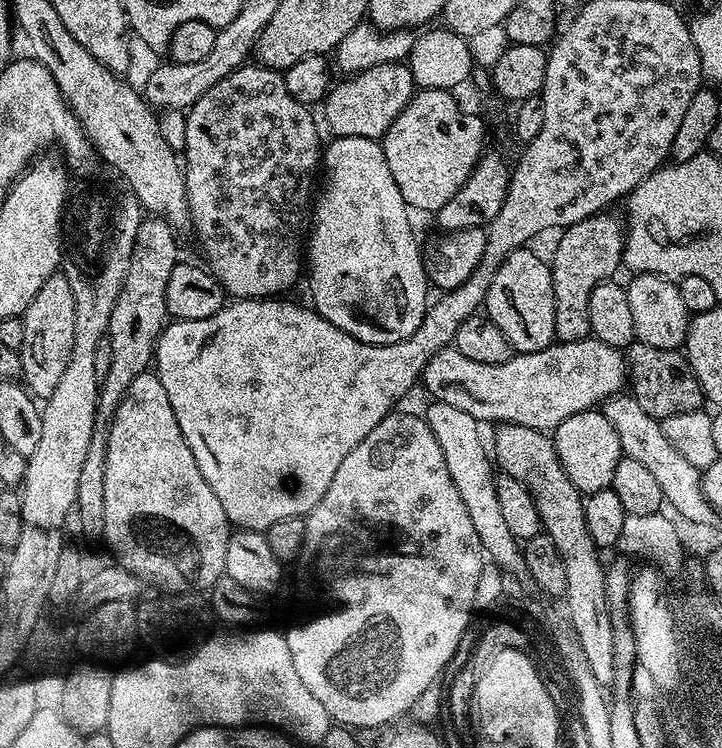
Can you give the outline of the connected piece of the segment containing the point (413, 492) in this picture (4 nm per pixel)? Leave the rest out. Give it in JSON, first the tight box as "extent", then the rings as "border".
{"extent":[286,411,486,730],"border":[[[400,411],[389,412],[386,418],[382,418],[382,422],[378,422],[378,426],[374,426],[374,430],[370,430],[370,434],[366,434],[366,438],[362,438],[362,442],[358,442],[358,446],[354,446],[354,450],[350,450],[350,454],[346,454],[346,458],[342,458],[326,494],[322,494],[322,502],[318,502],[318,506],[308,512],[304,520],[304,555],[298,561],[299,567],[304,567],[304,589],[300,592],[304,605],[300,608],[300,621],[286,628],[290,659],[294,661],[303,684],[310,690],[310,694],[314,694],[314,698],[318,698],[318,702],[322,702],[326,714],[330,714],[337,725],[349,730],[380,727],[383,729],[407,717],[414,702],[418,702],[418,697],[431,684],[441,679],[444,667],[450,662],[450,658],[454,657],[454,652],[462,641],[463,632],[472,624],[478,574],[482,574],[486,567],[484,547],[482,542],[478,542],[478,533],[475,532],[466,505],[462,503],[458,489],[454,486],[454,478],[450,478],[450,470],[446,470],[442,446],[438,446],[434,432],[424,421],[423,415],[416,413],[415,416],[412,412]]]}

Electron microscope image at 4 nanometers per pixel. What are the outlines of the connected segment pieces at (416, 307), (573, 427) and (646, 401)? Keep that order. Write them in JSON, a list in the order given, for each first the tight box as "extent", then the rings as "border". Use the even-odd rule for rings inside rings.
[{"extent":[306,136,430,344],"border":[[[337,136],[331,141],[333,144],[323,149],[322,152],[322,168],[332,172],[328,176],[328,181],[324,184],[324,193],[319,196],[314,204],[314,211],[310,216],[310,235],[306,240],[306,264],[312,269],[307,269],[306,280],[308,276],[308,288],[312,291],[311,307],[322,318],[326,318],[326,322],[330,322],[334,326],[338,326],[338,330],[342,330],[346,334],[350,334],[354,338],[358,338],[367,344],[393,344],[394,342],[402,342],[406,338],[410,338],[414,334],[414,330],[418,330],[418,326],[422,326],[422,318],[428,313],[430,303],[430,285],[428,275],[424,269],[424,252],[422,244],[416,241],[416,232],[412,229],[412,220],[410,209],[407,202],[402,198],[402,190],[398,190],[398,182],[394,182],[394,174],[390,174],[390,165],[386,163],[386,154],[384,153],[384,145],[380,140],[371,140],[370,138],[362,138],[361,136]]]},{"extent":[554,410,622,494],"border":[[[589,410],[570,414],[566,422],[554,429],[554,443],[556,456],[562,462],[562,470],[566,470],[570,482],[574,482],[581,494],[612,487],[614,469],[618,467],[622,453],[618,442],[618,430],[610,426],[610,421],[604,417],[603,411]]]},{"extent":[626,342,705,421],"border":[[[633,342],[626,349],[630,394],[654,419],[662,421],[670,414],[690,414],[690,410],[705,407],[704,391],[688,365],[688,357],[683,351],[671,348],[662,350],[658,346],[646,346]]]}]

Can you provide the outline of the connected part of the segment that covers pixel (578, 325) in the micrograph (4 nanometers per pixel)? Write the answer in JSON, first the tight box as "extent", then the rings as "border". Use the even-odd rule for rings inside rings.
{"extent":[550,214,626,342],"border":[[[597,214],[595,216],[587,216],[582,222],[578,222],[577,224],[571,224],[570,227],[563,229],[563,231],[559,233],[560,241],[557,242],[556,249],[553,250],[552,256],[550,255],[550,267],[552,269],[552,281],[554,282],[554,298],[556,299],[556,309],[554,310],[554,326],[556,327],[556,340],[557,341],[563,342],[565,340],[583,340],[585,339],[585,337],[589,335],[590,333],[590,290],[594,290],[594,286],[598,286],[599,284],[603,282],[603,280],[613,279],[613,277],[617,275],[615,272],[618,270],[621,271],[622,261],[624,259],[624,245],[626,243],[626,224],[625,224],[625,221],[621,219],[621,217],[619,220],[619,218],[616,216],[608,216],[608,215],[612,215],[612,214]]]}

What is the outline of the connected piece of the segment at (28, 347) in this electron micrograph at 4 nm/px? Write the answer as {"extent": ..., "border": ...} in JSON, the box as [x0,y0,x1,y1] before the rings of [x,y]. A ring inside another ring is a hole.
{"extent":[18,274,74,398],"border":[[[64,274],[46,278],[42,290],[34,294],[34,302],[30,302],[22,319],[26,338],[22,338],[22,346],[18,349],[22,362],[20,376],[32,396],[47,398],[61,381],[74,347],[74,293]]]}

